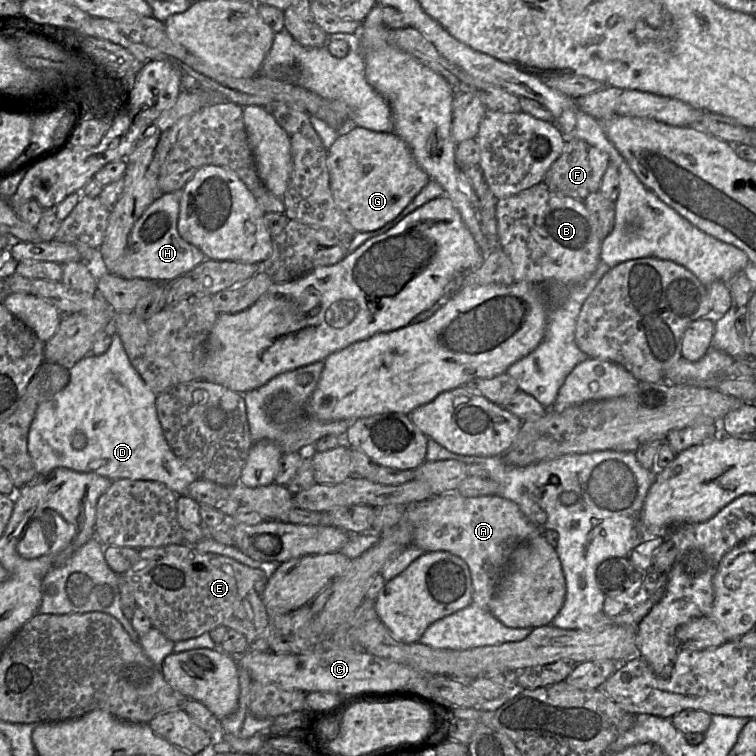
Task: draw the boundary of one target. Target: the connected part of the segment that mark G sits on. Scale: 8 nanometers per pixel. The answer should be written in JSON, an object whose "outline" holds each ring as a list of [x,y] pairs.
{"outline":[[[349,126],[338,132],[327,154],[334,202],[357,232],[377,230],[394,220],[430,181],[430,177],[416,163],[408,145],[393,131],[377,132]]]}

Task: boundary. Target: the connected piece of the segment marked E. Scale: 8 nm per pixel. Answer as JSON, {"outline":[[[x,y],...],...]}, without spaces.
{"outline":[[[168,545],[139,550],[138,561],[120,576],[130,586],[136,605],[146,613],[153,628],[174,643],[224,626],[243,634],[248,650],[269,651],[268,613],[254,588],[255,582],[264,577],[260,569],[221,555],[199,553],[191,546]]]}

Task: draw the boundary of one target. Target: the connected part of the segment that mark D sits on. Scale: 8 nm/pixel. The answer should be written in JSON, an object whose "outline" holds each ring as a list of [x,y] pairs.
{"outline":[[[114,333],[111,346],[105,353],[89,354],[69,370],[67,386],[38,407],[29,429],[28,452],[38,474],[47,474],[62,467],[95,473],[111,480],[156,481],[178,496],[187,495],[190,484],[198,477],[168,445],[156,410],[157,395],[131,364],[120,336]]]}

